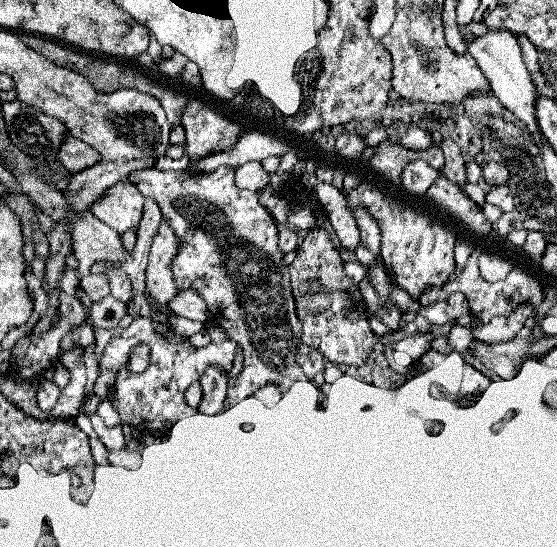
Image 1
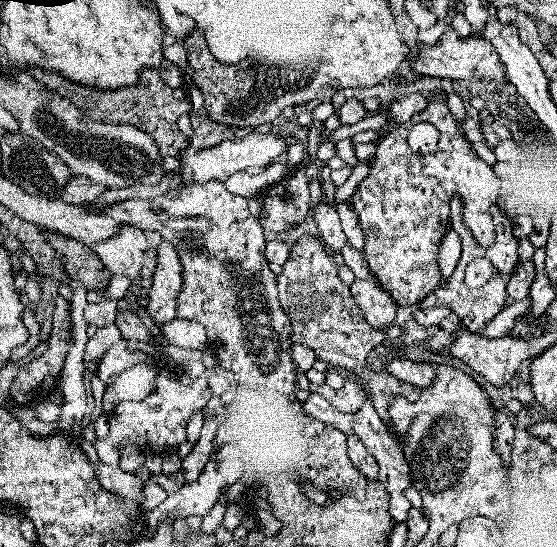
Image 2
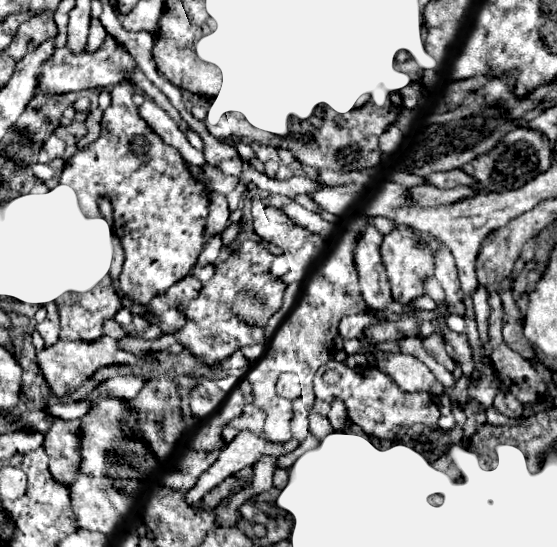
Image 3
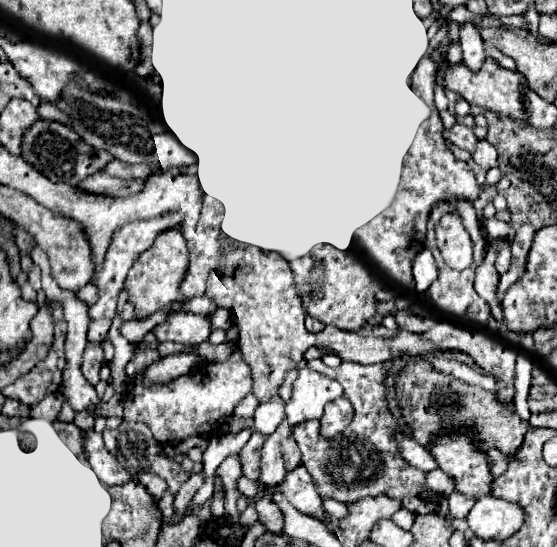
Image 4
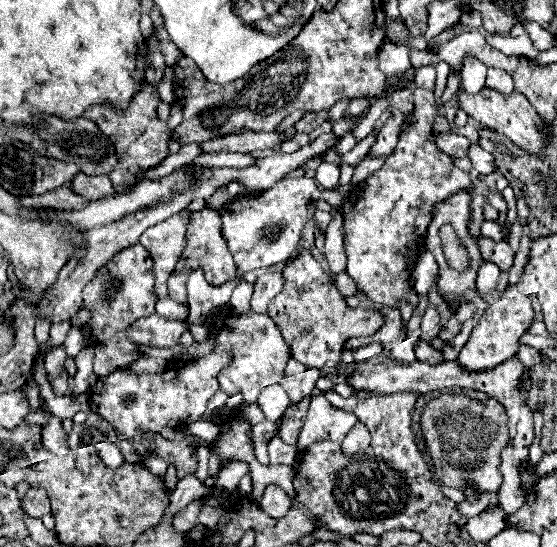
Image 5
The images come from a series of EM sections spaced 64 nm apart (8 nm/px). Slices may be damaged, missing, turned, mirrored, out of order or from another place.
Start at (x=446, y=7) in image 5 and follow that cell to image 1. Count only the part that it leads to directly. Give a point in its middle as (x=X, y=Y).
(x=488, y=1)

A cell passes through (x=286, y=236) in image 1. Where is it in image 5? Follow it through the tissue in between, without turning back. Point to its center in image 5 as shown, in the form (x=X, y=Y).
(x=268, y=286)

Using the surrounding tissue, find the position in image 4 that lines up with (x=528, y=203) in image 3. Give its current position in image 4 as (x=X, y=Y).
(x=38, y=194)

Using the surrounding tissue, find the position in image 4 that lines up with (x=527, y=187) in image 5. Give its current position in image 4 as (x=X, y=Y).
(x=525, y=180)

